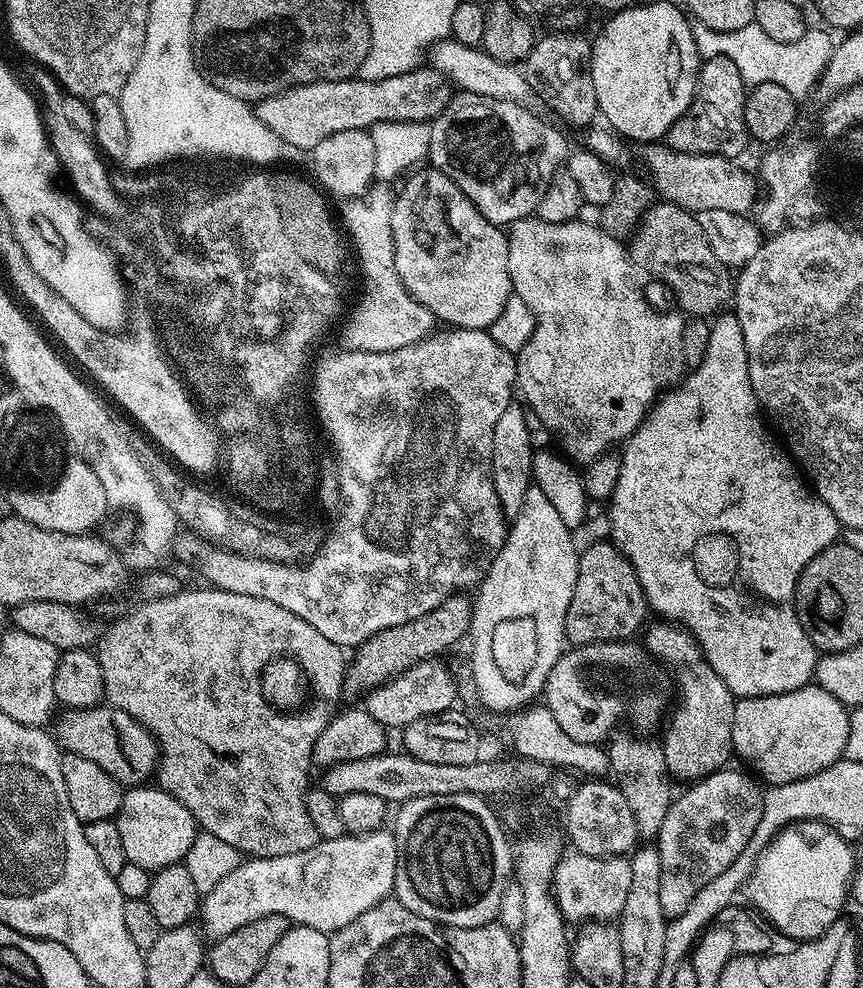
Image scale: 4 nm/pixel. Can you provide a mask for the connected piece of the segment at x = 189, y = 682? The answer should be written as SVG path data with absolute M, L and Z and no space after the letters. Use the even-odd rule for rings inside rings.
M211 586L203 587L192 588L189 592L181 590L175 596L157 600L145 599L143 601L145 604L138 605L133 612L126 613L121 620L114 621L103 631L98 641L98 655L102 666L104 700L111 707L130 714L130 718L134 718L151 736L155 736L157 744L160 745L160 758L154 773L155 787L178 798L178 802L182 802L182 806L190 810L190 814L203 831L214 834L214 838L222 838L222 842L230 842L234 850L238 850L248 858L258 856L278 858L286 854L302 854L302 850L310 850L321 841L318 830L314 830L314 822L310 822L310 814L306 814L306 794L310 787L308 771L313 771L314 768L312 762L314 742L318 742L318 734L322 734L322 730L326 730L326 726L332 721L333 713L324 711L327 710L328 704L338 703L340 696L345 695L344 678L348 674L349 665L345 649L330 642L330 638L325 638L319 630L314 630L310 622L302 622L298 614L290 614L290 610L282 610L282 606L274 606L274 602L266 602L266 598L234 594ZM278 656L291 656L299 662L304 675L308 677L311 695L320 699L316 704L320 712L296 710L289 714L287 711L273 708L268 699L262 695L260 692L262 670Z

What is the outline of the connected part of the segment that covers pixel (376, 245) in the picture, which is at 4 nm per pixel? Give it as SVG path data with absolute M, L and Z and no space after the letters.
M373 183L363 196L349 199L346 204L346 219L354 222L355 242L361 243L363 267L360 272L365 288L363 303L354 304L343 321L344 329L343 324L339 329L340 340L344 343L341 345L350 352L402 350L402 346L416 344L434 332L432 312L415 300L406 290L402 278L398 278L392 233L394 192L388 188L391 187L387 183Z

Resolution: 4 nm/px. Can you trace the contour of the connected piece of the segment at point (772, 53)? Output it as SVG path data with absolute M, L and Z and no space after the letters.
M693 23L692 33L698 54L704 60L719 56L730 58L730 62L734 62L734 66L738 66L745 85L778 82L778 86L783 86L797 102L800 102L803 101L803 96L808 96L811 92L813 95L814 89L819 85L820 76L826 70L832 57L833 33L823 27L820 28L809 27L802 34L800 40L785 44L774 42L774 38L770 38L770 34L766 34L766 30L761 28L755 29L756 36L748 36L749 34L710 30L710 26Z

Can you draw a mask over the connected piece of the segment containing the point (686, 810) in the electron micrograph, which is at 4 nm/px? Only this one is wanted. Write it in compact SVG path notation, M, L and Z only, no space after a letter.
M725 766L719 772L712 772L685 787L688 789L673 799L666 819L662 821L660 835L655 837L654 846L660 851L662 858L662 910L669 918L682 915L686 906L694 902L694 894L698 894L702 886L710 886L710 882L714 882L714 878L718 878L718 874L722 874L730 866L730 862L734 862L734 858L738 858L738 854L746 850L746 842L750 842L750 838L754 838L754 830L758 830L764 792L747 771L739 772L732 767Z

